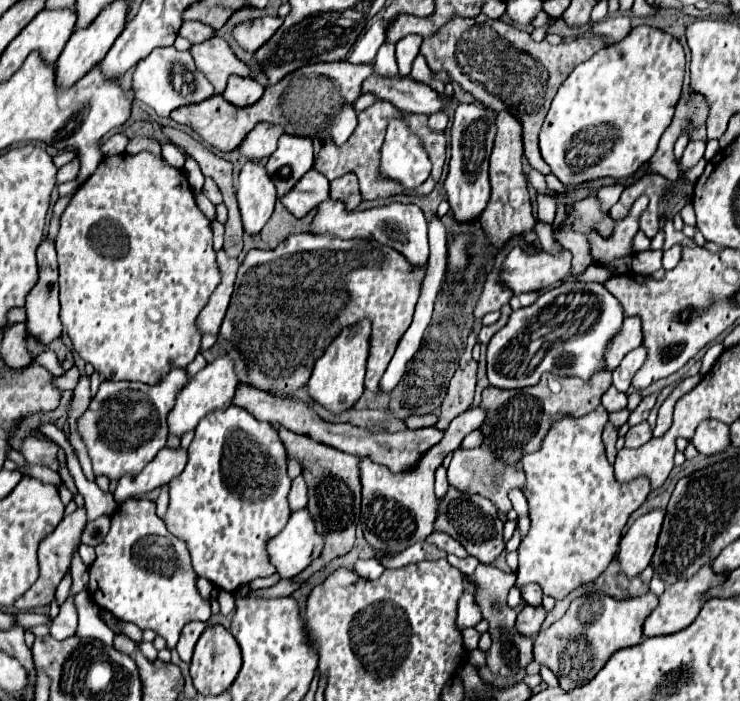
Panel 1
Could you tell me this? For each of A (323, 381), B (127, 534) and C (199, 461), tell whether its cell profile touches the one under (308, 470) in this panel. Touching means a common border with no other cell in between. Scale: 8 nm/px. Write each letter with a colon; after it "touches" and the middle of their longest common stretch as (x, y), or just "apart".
A: apart
B: apart
C: touches (282, 442)

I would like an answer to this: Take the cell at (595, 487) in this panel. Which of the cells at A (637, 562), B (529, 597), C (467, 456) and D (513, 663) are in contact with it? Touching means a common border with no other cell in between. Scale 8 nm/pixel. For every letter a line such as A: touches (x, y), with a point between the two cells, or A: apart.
A: touches (618, 543)
B: touches (533, 583)
C: touches (524, 476)
D: touches (516, 579)

